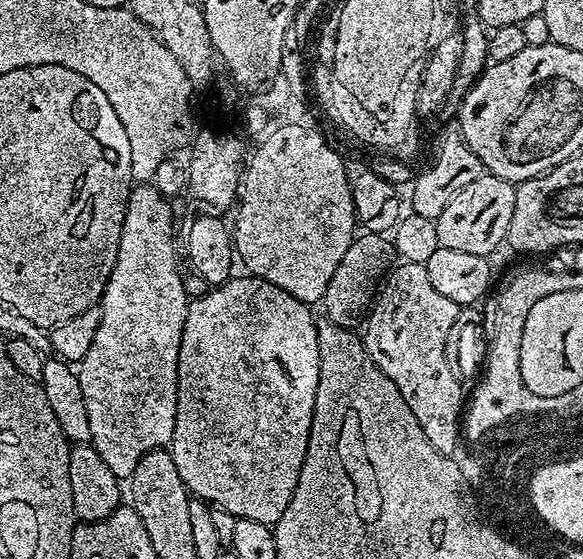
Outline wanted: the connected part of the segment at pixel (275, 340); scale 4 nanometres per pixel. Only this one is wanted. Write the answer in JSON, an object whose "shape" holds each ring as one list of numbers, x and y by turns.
{"shape":[[247,273,241,276,241,279,233,277,226,283,213,286,205,295,200,295,197,299,195,296,188,304,186,325,182,329,182,345,178,349,178,409,170,450,174,465,178,468,178,477,182,477,182,481,188,486,189,496,202,499,209,505,224,507,234,513,237,519,275,525,282,513,286,513,290,497,294,497,302,465,308,456,310,429,320,384,320,327,312,316,313,308,309,304,290,297,290,293,270,285,264,279,257,279]]}

